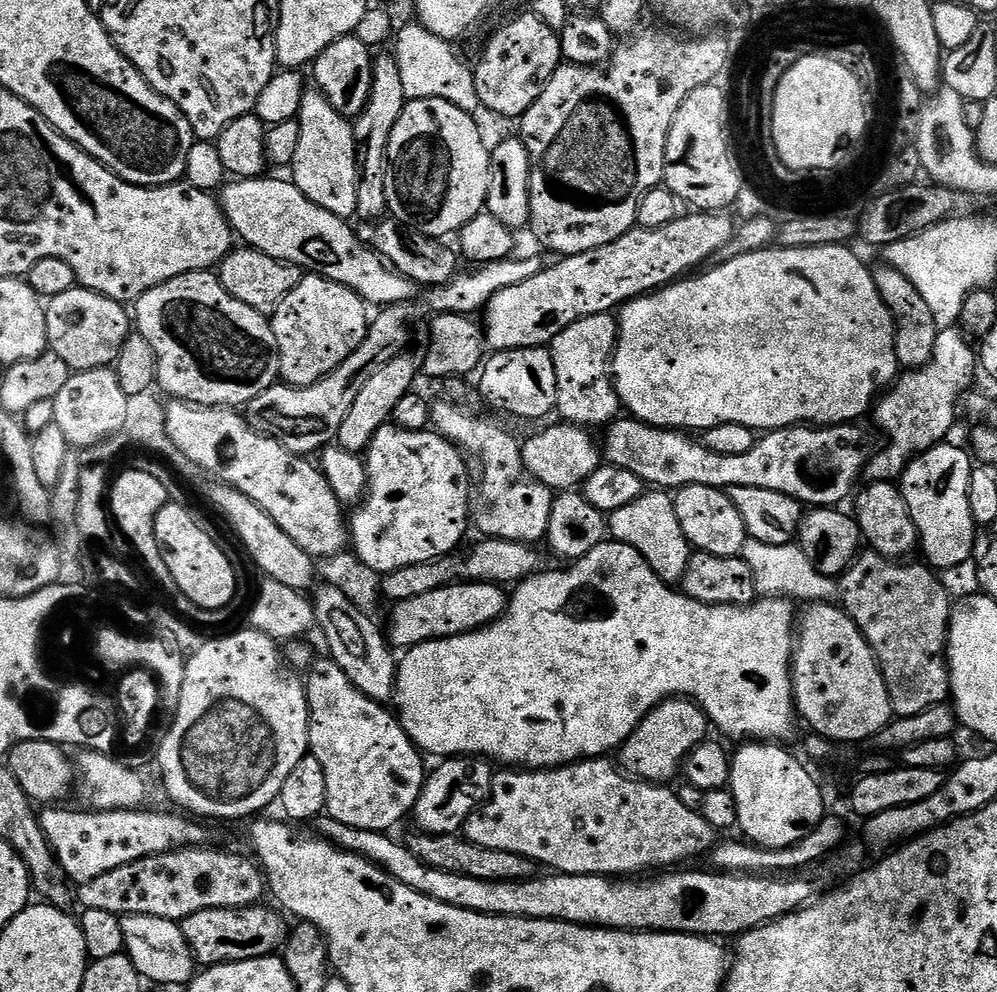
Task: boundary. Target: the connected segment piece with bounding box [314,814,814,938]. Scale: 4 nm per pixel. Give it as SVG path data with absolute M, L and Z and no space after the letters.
M324 814L315 821L315 831L319 833L323 839L335 844L337 848L341 848L343 852L353 852L356 856L365 856L372 864L376 864L379 868L389 872L390 875L398 882L402 882L406 886L410 886L410 890L418 890L422 894L426 894L430 898L434 898L443 904L449 904L455 908L462 910L470 910L471 912L484 912L488 916L524 916L527 920L561 920L567 924L582 924L589 928L610 928L618 932L681 932L682 934L690 934L691 936L710 936L713 938L725 938L724 936L732 936L731 938L739 938L745 932L749 932L752 928L757 928L763 924L768 924L772 920L777 920L780 916L785 916L791 912L797 912L798 909L805 907L813 899L812 884L808 880L788 880L792 878L769 878L764 874L717 874L712 872L680 872L684 870L672 870L667 874L662 874L658 880L644 880L648 878L613 878L610 876L595 876L594 874L566 874L565 872L556 872L555 874L544 874L548 876L537 875L535 878L521 880L479 880L478 878L470 878L462 874L450 874L446 870L434 870L430 866L426 866L426 862L422 862L418 858L414 858L414 854L408 849L407 843L398 841L388 832L375 832L374 830L358 830L354 826L346 826L342 822L338 822L332 816Z

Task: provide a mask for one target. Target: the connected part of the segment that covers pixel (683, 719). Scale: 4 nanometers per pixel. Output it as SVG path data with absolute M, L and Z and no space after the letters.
M669 698L663 700L657 708L650 710L646 718L630 738L618 749L619 763L623 771L633 778L649 782L672 782L681 775L684 761L695 750L696 745L705 743L704 736L710 732L710 721L704 715L704 709L695 700L687 698Z

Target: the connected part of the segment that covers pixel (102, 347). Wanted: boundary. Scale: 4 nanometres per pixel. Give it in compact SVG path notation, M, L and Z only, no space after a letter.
M79 286L51 297L46 304L48 347L73 373L115 365L130 334L130 312L125 305Z

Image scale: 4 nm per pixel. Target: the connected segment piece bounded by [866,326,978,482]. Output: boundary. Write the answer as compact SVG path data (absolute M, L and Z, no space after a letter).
M945 327L936 337L932 363L923 368L905 371L891 385L887 393L889 396L885 395L875 405L876 420L880 423L881 430L888 435L888 449L877 456L875 453L869 459L866 465L869 481L892 482L903 477L905 467L912 457L949 439L948 431L956 424L956 403L959 402L960 395L962 400L969 391L967 388L976 376L976 368L978 372L978 352L967 339L969 337L959 327Z

